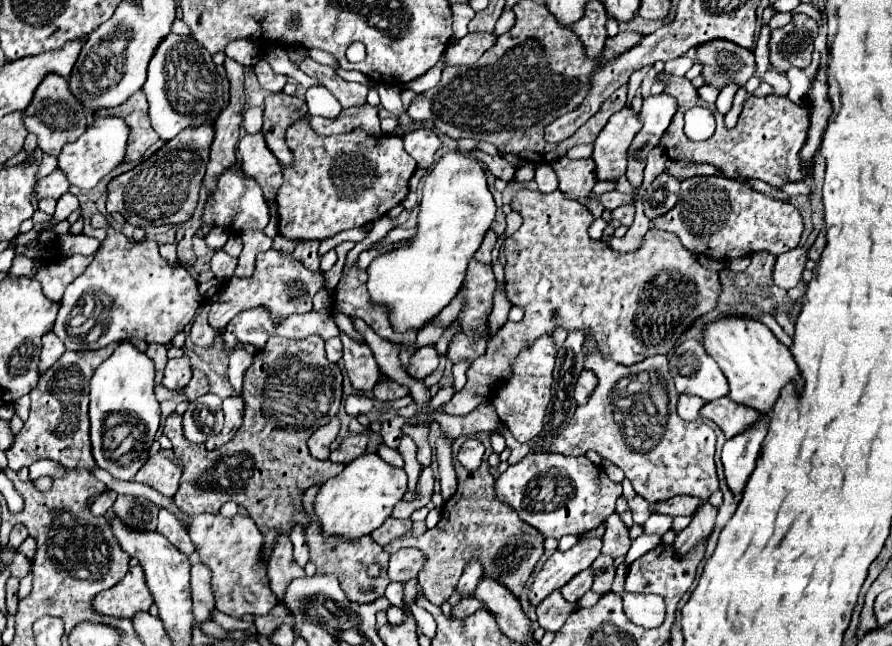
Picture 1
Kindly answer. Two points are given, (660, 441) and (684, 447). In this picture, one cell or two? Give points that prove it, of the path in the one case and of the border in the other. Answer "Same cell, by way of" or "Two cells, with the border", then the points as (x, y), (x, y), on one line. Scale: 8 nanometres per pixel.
Same cell, by way of (672, 449)

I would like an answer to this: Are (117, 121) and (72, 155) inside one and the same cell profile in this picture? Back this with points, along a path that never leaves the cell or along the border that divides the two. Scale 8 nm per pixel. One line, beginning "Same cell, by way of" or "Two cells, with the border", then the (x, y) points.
Same cell, by way of (95, 159)

